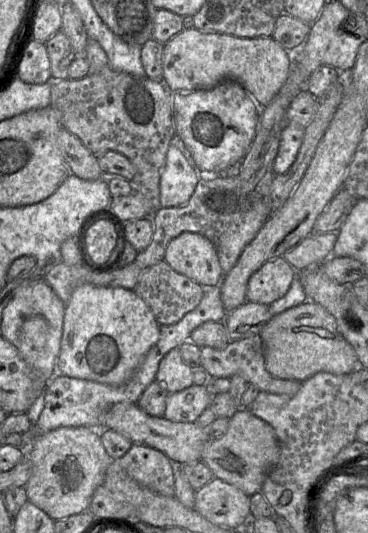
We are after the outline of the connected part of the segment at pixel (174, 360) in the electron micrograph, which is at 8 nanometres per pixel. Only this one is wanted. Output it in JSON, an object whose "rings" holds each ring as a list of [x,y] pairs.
{"rings":[[[179,348],[172,349],[160,360],[155,381],[169,394],[194,384],[193,370],[183,361]]]}

